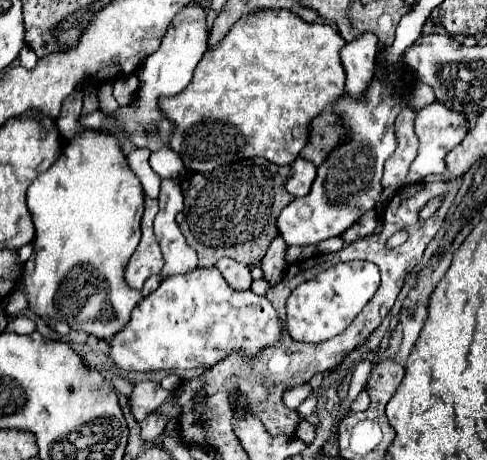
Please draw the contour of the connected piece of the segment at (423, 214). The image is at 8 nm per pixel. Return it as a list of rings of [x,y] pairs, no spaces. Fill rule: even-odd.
[[[442,195],[431,199],[431,201],[429,201],[421,211],[419,211],[419,219],[423,219],[423,221],[425,221],[425,219],[429,219],[429,217],[431,217],[431,215],[433,215],[433,213],[435,213],[441,206],[442,200]]]

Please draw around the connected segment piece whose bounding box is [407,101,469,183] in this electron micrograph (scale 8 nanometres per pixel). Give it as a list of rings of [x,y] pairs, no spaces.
[[[439,101],[431,103],[431,105],[423,107],[423,109],[419,109],[417,117],[415,117],[415,133],[419,137],[419,153],[417,153],[417,159],[411,165],[407,183],[415,183],[415,181],[423,179],[429,173],[443,175],[443,171],[445,171],[445,155],[455,145],[459,145],[461,139],[465,139],[467,131],[469,131],[467,117],[459,115],[457,111],[451,111],[451,109],[443,107],[443,103],[439,103]]]

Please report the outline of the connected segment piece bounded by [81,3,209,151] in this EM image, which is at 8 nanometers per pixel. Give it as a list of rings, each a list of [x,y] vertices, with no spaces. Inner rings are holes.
[[[189,5],[185,7],[175,21],[171,23],[171,27],[167,29],[165,39],[161,41],[161,47],[151,53],[143,65],[137,71],[139,77],[139,91],[137,91],[137,101],[125,107],[119,107],[113,115],[105,115],[101,111],[93,111],[91,115],[81,119],[81,125],[87,129],[105,129],[107,123],[113,119],[115,125],[119,125],[123,129],[123,135],[139,149],[149,149],[149,151],[159,151],[163,147],[169,145],[169,139],[175,131],[175,123],[169,123],[169,119],[163,115],[163,111],[159,109],[159,99],[161,97],[173,97],[177,93],[181,93],[189,81],[193,79],[193,71],[199,65],[203,53],[207,51],[207,13],[203,9],[203,5]]]

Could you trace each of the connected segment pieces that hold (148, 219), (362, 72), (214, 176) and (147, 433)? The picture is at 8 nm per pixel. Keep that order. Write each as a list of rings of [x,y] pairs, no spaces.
[[[145,195],[145,213],[141,219],[143,235],[141,235],[137,251],[133,253],[133,257],[125,269],[125,279],[127,279],[129,287],[133,287],[133,289],[141,289],[147,277],[157,275],[163,269],[163,255],[161,255],[161,249],[159,249],[159,243],[155,239],[153,230],[153,221],[158,211],[158,200]]]
[[[371,33],[359,35],[355,41],[343,47],[341,61],[347,73],[345,91],[351,93],[355,101],[361,101],[367,97],[367,87],[371,85],[377,71],[377,37]]]
[[[243,159],[237,163],[229,163],[223,167],[215,167],[211,173],[193,173],[191,187],[185,195],[185,219],[181,223],[181,233],[185,235],[187,243],[199,255],[199,267],[211,267],[221,257],[231,257],[245,265],[261,265],[261,259],[277,235],[277,217],[283,207],[287,207],[295,197],[287,193],[285,183],[289,177],[289,165],[275,165],[267,159]]]
[[[155,413],[147,415],[143,421],[139,423],[141,427],[141,437],[145,443],[152,443],[163,432],[163,427],[165,427],[165,417],[159,417]]]

